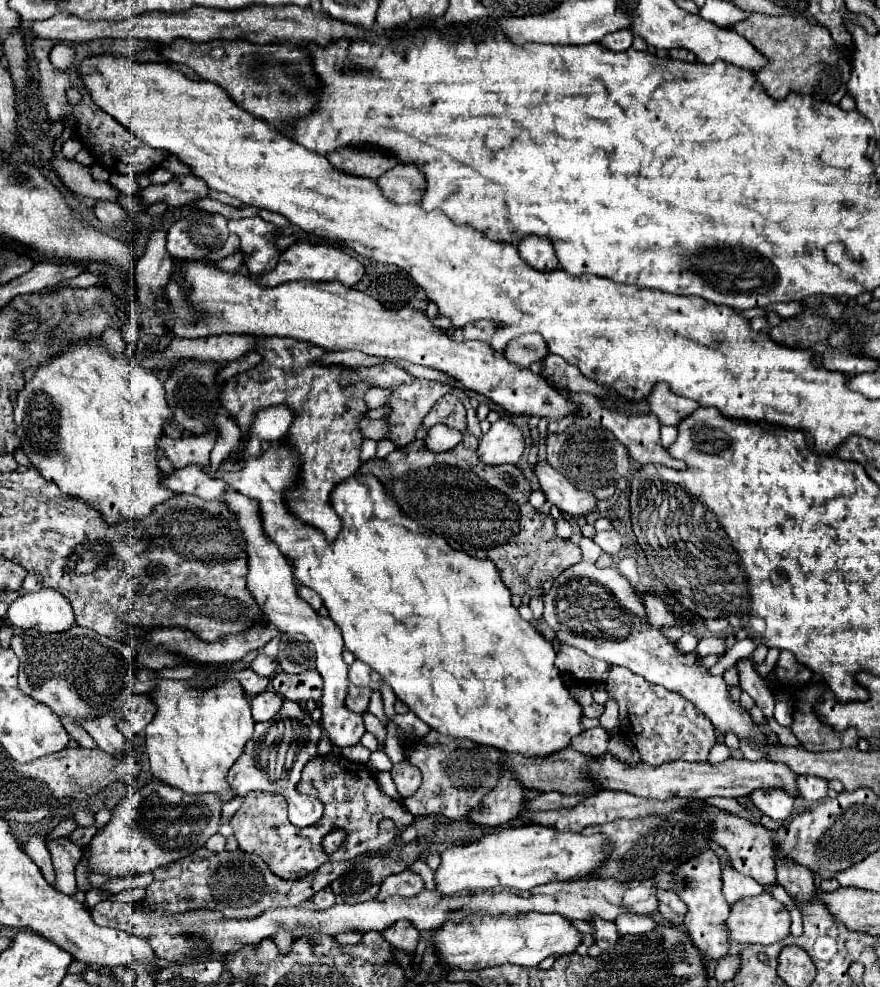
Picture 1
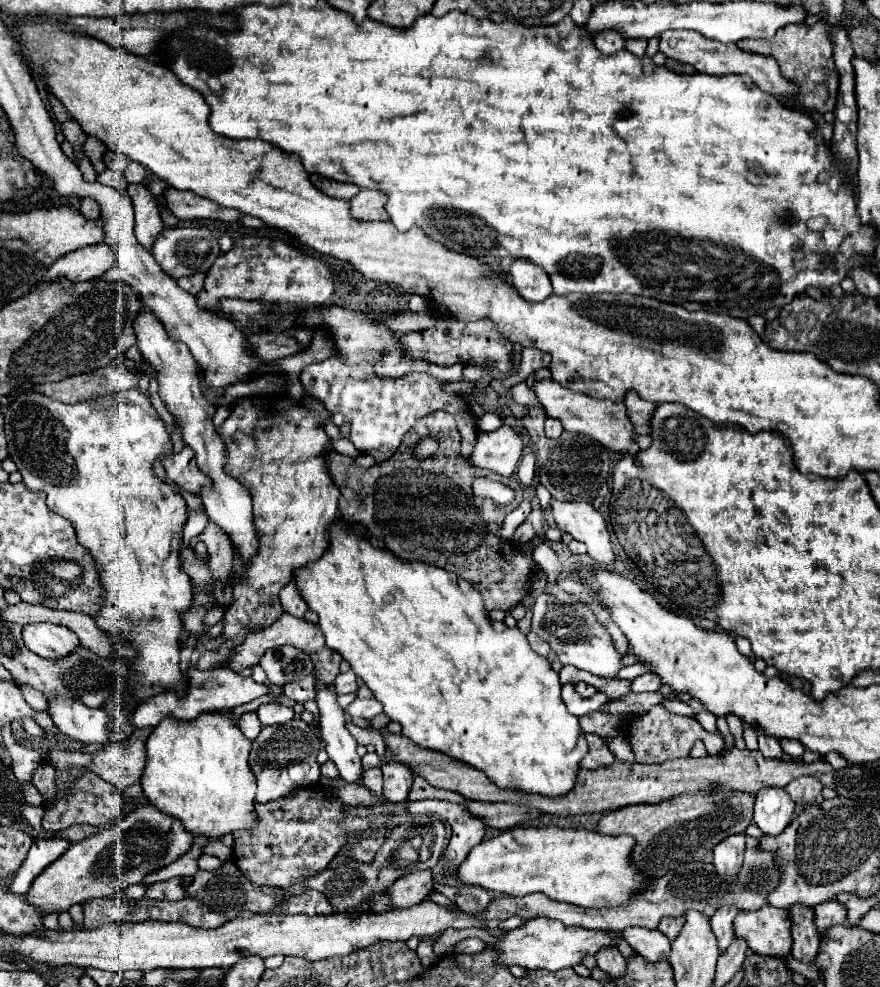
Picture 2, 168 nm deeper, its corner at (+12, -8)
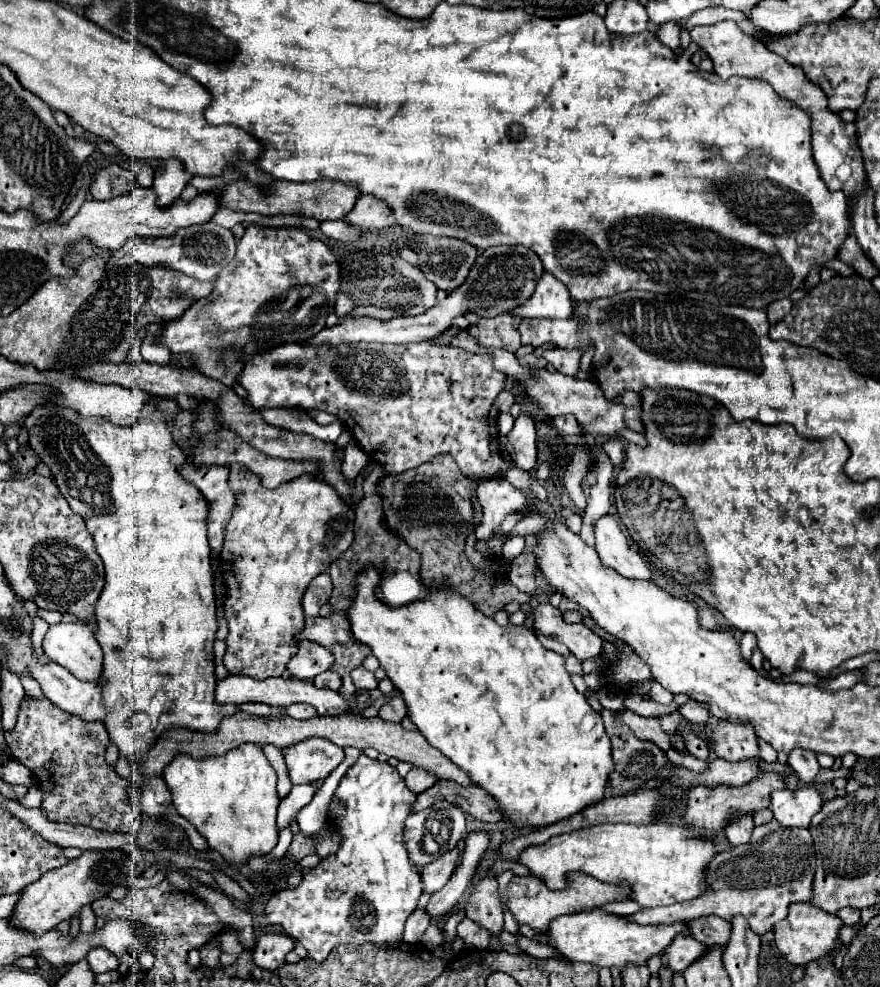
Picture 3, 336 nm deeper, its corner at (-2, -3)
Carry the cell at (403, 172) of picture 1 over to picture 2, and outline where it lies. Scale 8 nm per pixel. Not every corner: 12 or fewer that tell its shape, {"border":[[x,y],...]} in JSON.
{"border":[[362,189],[350,201],[356,221],[388,221],[382,193]]}

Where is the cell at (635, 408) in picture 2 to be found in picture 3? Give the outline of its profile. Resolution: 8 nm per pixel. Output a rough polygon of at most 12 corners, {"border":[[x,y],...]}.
{"border":[[624,392],[616,402],[626,404],[624,422],[630,430],[642,428],[642,398],[636,392]]}

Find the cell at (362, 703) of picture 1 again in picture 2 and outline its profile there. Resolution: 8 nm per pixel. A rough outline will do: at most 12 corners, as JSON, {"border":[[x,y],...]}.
{"border":[[354,699],[350,717],[372,719],[382,713],[376,699]]}

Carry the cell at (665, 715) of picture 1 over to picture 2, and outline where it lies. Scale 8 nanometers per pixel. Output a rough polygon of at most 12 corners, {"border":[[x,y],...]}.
{"border":[[662,705],[630,719],[636,761],[688,757],[702,739],[710,755],[724,737]]}

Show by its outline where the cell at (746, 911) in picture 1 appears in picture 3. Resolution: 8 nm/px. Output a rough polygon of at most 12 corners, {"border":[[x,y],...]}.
{"border":[[806,902],[774,924],[790,964],[808,964],[834,948],[842,922]]}

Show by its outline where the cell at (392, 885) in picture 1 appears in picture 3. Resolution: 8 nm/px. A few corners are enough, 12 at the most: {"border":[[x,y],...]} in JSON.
{"border":[[450,850],[422,868],[424,892],[450,880],[460,852]]}

